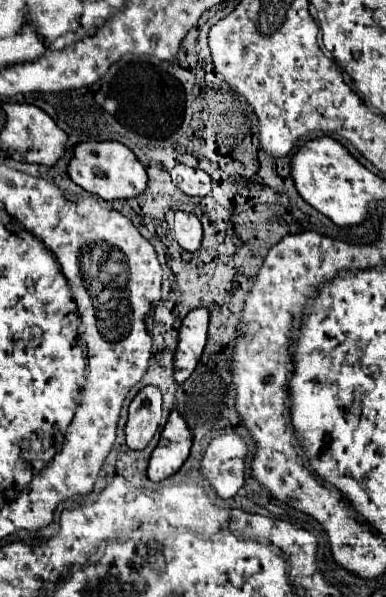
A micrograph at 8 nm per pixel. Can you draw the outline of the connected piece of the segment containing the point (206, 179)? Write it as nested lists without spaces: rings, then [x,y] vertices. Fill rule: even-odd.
[[[176,165],[172,171],[172,183],[182,189],[186,195],[198,195],[204,197],[212,191],[212,179],[206,171],[194,169],[188,165]]]

